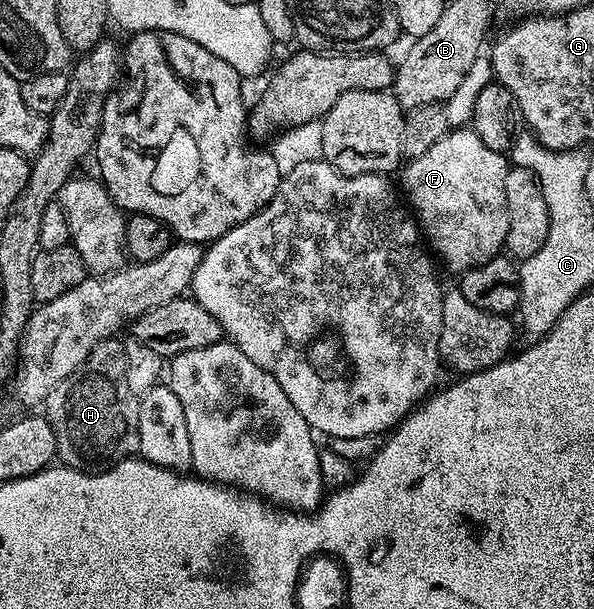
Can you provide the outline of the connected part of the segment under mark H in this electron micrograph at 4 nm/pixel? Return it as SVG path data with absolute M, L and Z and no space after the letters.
M112 337L98 343L89 357L75 370L69 373L47 394L45 414L49 425L53 425L55 434L55 454L58 462L74 471L98 473L108 467L114 467L123 459L130 459L139 450L139 399L129 389L129 380L125 377L125 349L118 338Z

